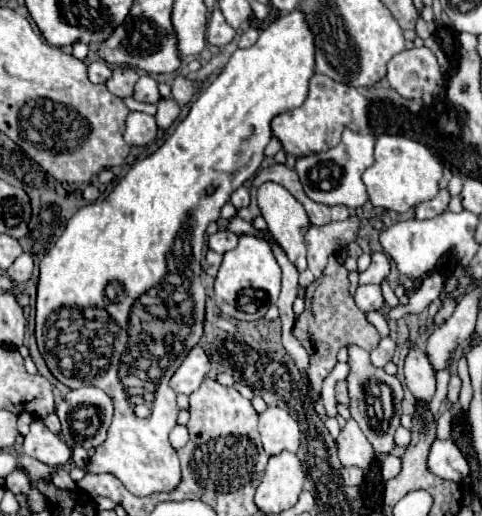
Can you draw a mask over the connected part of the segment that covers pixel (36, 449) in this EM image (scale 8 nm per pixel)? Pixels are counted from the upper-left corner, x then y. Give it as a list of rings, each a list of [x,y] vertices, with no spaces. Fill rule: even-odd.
[[[39,418],[33,420],[31,430],[25,436],[23,452],[29,454],[31,458],[35,458],[43,464],[51,464],[51,466],[65,464],[71,458],[71,448],[57,434],[53,434]]]

